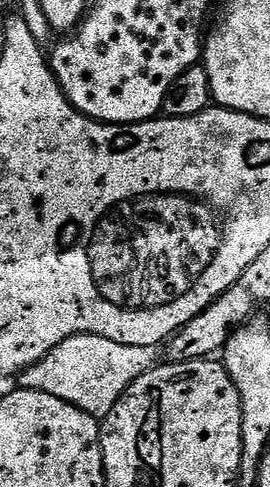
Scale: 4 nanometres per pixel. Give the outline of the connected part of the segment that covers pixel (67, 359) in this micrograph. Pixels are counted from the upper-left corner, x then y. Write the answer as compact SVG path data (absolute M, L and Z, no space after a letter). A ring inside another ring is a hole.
M78 334L57 344L49 356L18 375L17 382L24 390L57 396L57 400L65 400L81 408L81 412L89 412L102 420L123 393L160 361L158 353L160 351L154 346L117 344L117 340L105 340L105 336Z

